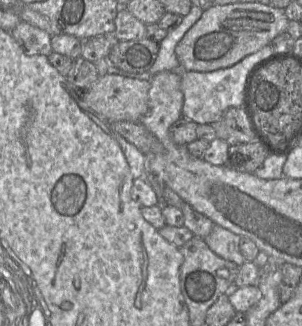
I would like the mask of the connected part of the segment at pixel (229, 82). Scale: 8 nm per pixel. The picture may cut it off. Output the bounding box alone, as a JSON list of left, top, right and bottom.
[179,45,273,124]

